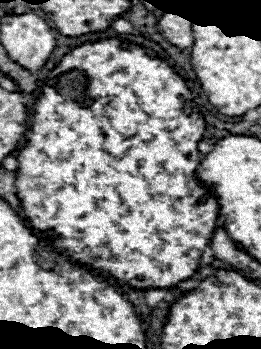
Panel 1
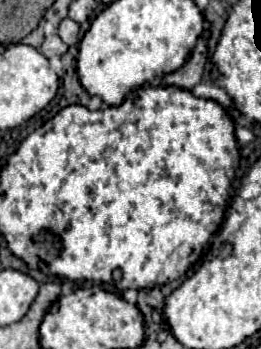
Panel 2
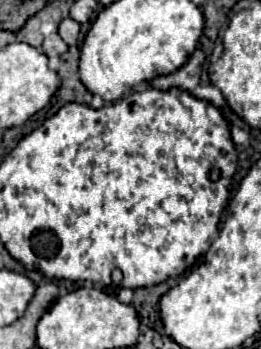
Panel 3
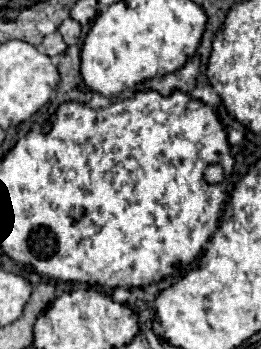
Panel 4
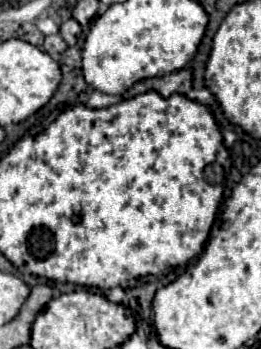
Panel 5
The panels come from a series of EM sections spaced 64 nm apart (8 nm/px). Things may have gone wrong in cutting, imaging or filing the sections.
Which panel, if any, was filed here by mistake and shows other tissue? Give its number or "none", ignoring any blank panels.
none

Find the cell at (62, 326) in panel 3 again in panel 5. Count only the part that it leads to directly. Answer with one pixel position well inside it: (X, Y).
(76, 327)

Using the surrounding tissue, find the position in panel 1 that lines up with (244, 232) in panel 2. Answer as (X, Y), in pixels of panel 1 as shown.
(58, 279)

